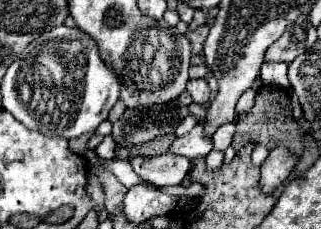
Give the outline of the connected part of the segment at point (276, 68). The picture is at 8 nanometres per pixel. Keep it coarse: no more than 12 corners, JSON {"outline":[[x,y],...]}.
{"outline":[[263,63],[265,85],[289,87],[285,63]]}

